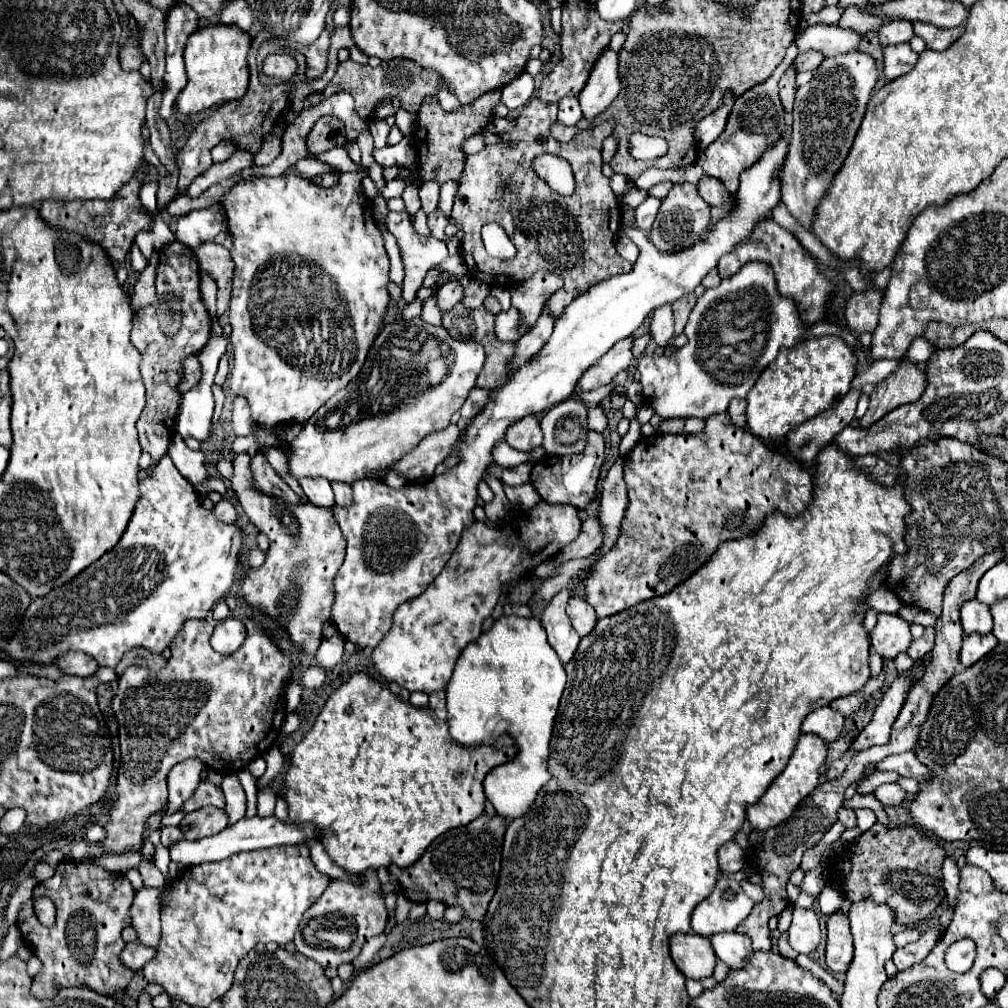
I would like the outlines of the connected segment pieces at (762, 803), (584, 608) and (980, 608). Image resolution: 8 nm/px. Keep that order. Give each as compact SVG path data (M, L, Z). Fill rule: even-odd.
M803 733L799 737L799 743L787 763L787 767L783 769L783 773L769 785L769 789L765 791L765 795L755 803L747 807L747 819L751 823L751 829L757 831L767 831L779 823L783 823L793 809L817 787L819 781L819 769L825 763L825 755L827 755L827 745L823 739L819 739L817 735L811 733Z
M571 597L567 603L567 615L575 627L575 631L585 637L589 631L593 631L597 623L597 613L595 609L583 599L583 597Z
M973 599L961 607L961 623L963 623L965 635L969 635L969 633L987 635L987 633L991 633L991 627L993 627L991 611L987 605Z

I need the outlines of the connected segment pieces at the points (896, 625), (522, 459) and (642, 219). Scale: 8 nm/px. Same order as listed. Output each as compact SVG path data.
M881 613L877 627L871 631L871 647L883 659L895 659L895 655L905 653L913 641L909 623L899 615Z
M503 439L493 447L493 459L501 467L515 467L515 465L521 465L521 463L531 463L533 465L543 455L545 455L545 451L541 447L537 447L531 453L521 453L521 451L515 451L513 447L509 447Z
M647 197L637 209L635 209L635 215L633 215L633 223L629 223L627 219L623 219L623 227L635 227L639 231L649 231L653 221L655 221L655 213L659 211L659 205L661 205L661 199L657 197Z

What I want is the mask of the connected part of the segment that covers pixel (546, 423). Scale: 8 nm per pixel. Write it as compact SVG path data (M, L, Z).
M565 399L543 415L541 429L545 435L543 449L549 455L581 453L589 433L587 405L579 399Z

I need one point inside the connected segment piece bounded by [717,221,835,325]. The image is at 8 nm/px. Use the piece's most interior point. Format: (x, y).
(798, 277)

